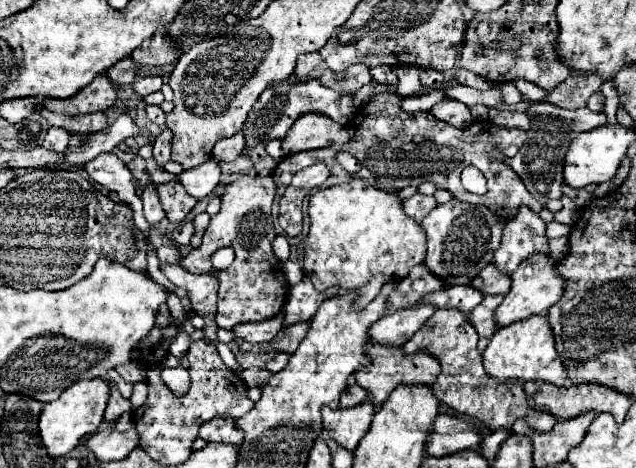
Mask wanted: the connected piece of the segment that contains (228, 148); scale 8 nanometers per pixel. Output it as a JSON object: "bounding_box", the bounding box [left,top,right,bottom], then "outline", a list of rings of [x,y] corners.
{"bounding_box":[212,131,244,163],"outline":[[[240,131],[240,133],[236,133],[236,137],[220,139],[220,141],[214,145],[212,157],[214,157],[218,163],[234,161],[234,159],[240,155],[242,147],[244,147],[244,135],[242,135],[242,131]]]}

